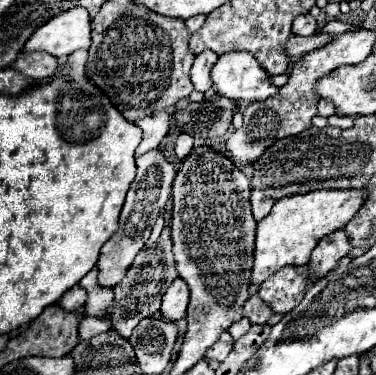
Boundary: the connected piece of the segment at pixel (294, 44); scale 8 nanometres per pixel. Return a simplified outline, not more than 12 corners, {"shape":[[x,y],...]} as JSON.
{"shape":[[332,34],[306,38],[290,36],[288,56],[292,60],[332,42]]}

